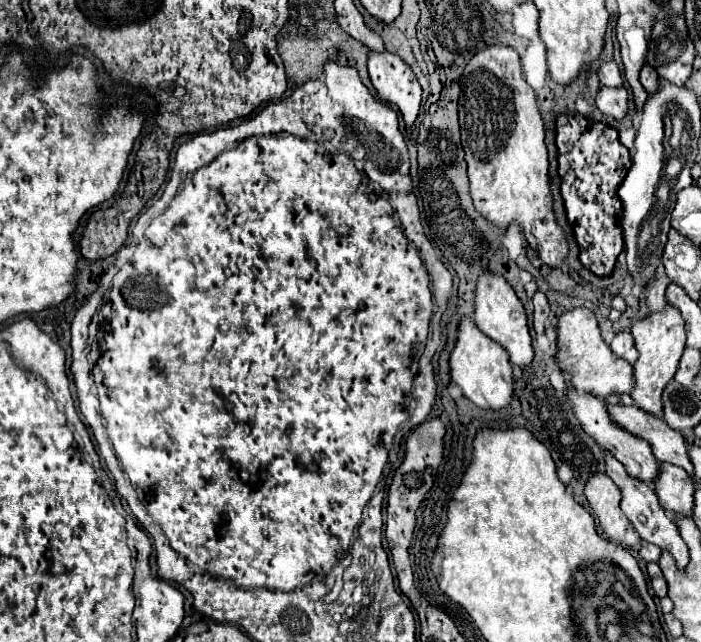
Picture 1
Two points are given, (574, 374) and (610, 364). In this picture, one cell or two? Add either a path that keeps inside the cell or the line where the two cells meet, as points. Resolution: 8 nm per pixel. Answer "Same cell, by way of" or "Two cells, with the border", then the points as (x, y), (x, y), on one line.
Same cell, by way of (589, 357)

